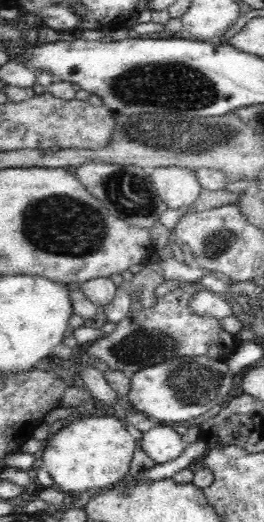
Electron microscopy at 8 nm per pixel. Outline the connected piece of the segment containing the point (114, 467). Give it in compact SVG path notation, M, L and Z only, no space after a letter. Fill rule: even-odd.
M80 417L60 429L38 454L39 465L52 477L53 487L63 492L102 492L128 475L136 451L136 439L114 417Z

